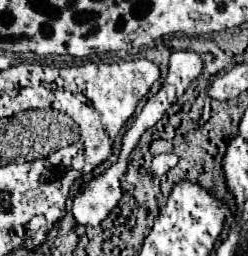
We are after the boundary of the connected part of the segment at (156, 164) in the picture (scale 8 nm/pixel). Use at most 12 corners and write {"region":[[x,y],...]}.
{"region":[[173,152],[159,154],[151,162],[157,176],[175,168],[179,158]]}

